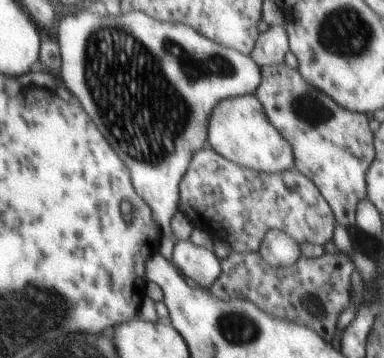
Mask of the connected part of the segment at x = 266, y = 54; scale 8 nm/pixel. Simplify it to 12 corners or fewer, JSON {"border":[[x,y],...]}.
{"border":[[269,25],[249,55],[259,68],[283,63],[289,50],[282,25]]}

